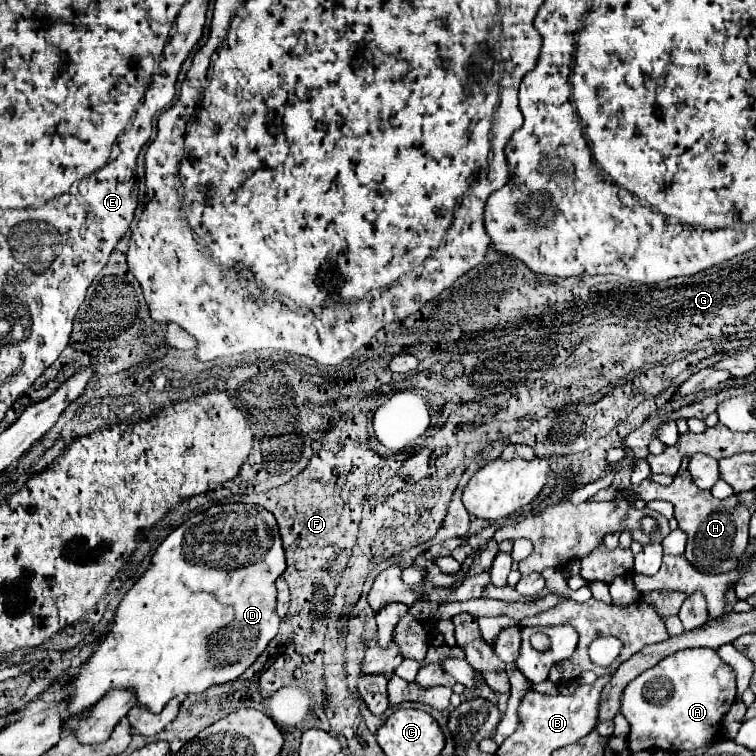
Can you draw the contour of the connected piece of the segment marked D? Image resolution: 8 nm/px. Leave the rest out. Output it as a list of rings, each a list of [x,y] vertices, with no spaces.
[[[215,504],[209,510],[191,516],[189,520],[185,520],[177,530],[173,530],[157,548],[155,556],[151,558],[151,564],[147,568],[147,572],[137,580],[137,584],[129,590],[129,594],[123,598],[123,602],[117,608],[115,620],[109,626],[109,632],[105,634],[105,640],[99,644],[99,648],[91,654],[91,658],[81,666],[79,674],[69,682],[69,686],[65,688],[65,692],[71,698],[69,704],[69,714],[75,712],[83,712],[87,708],[91,708],[101,696],[105,696],[105,692],[109,692],[111,688],[135,688],[137,692],[137,700],[139,704],[145,704],[151,708],[151,712],[161,712],[163,706],[179,696],[179,694],[201,694],[205,692],[209,686],[215,684],[225,684],[231,682],[235,678],[239,678],[253,662],[255,658],[267,648],[267,644],[275,638],[277,628],[281,618],[275,612],[277,606],[277,588],[275,588],[275,580],[285,572],[287,560],[285,560],[285,548],[283,548],[283,540],[279,534],[279,526],[275,516],[255,504]]]

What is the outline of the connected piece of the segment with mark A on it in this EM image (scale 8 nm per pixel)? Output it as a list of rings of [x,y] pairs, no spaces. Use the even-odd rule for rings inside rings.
[[[691,648],[675,652],[667,658],[663,658],[655,668],[645,670],[641,676],[637,676],[623,692],[621,698],[621,712],[631,724],[629,732],[629,750],[643,752],[651,748],[659,750],[697,750],[703,746],[713,744],[719,738],[721,722],[731,704],[735,702],[737,690],[735,690],[735,672],[733,668],[719,658],[719,654],[711,648]]]

